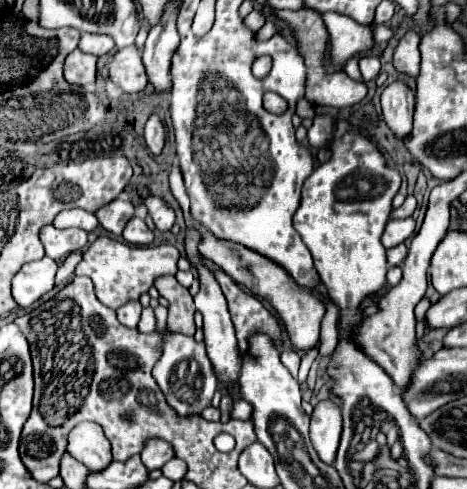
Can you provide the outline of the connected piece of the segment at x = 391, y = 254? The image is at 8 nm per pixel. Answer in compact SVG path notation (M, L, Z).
M398 244L396 248L390 248L390 250L386 252L388 264L390 264L390 266L400 266L400 264L404 262L404 258L406 258L406 252L408 252L408 248L406 248L404 244Z

